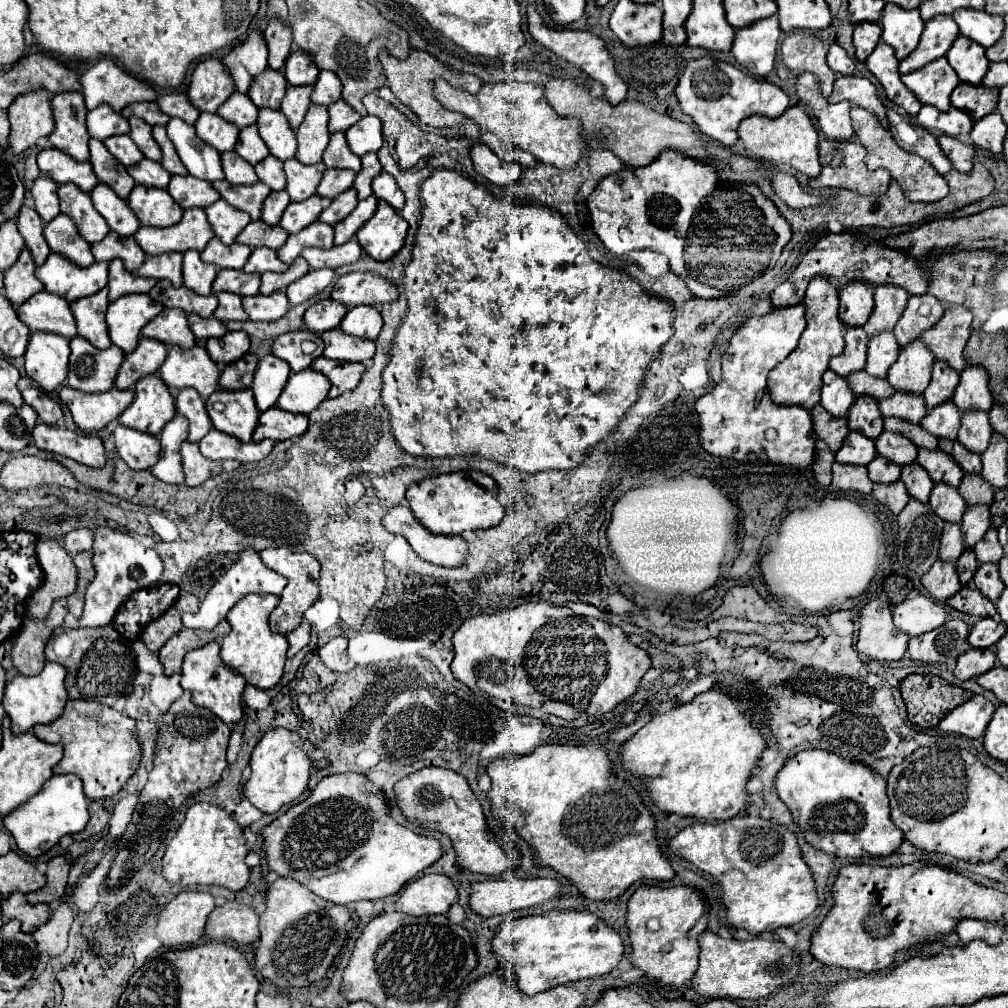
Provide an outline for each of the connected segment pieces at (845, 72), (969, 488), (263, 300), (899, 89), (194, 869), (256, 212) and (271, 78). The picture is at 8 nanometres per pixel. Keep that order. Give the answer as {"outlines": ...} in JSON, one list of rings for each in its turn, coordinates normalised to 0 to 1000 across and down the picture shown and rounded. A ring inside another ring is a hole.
{"outlines":[[[[826,44],[826,46],[822,48],[820,62],[822,62],[822,65],[824,65],[824,69],[826,69],[828,73],[834,73],[834,75],[846,75],[848,63],[846,63],[846,60],[840,56],[840,52],[838,52],[832,44]]],[[[957,470],[951,482],[951,488],[959,502],[965,500],[983,500],[985,496],[985,482],[975,476],[973,470]]],[[[271,290],[269,294],[255,292],[255,294],[241,296],[241,306],[249,317],[267,319],[267,317],[277,317],[279,313],[285,312],[287,298],[283,290]]],[[[872,40],[870,48],[860,58],[860,67],[876,83],[882,99],[886,99],[888,103],[898,107],[904,115],[908,115],[914,109],[914,101],[904,93],[904,89],[900,85],[896,85],[896,81],[892,77],[892,69],[890,69],[892,60],[888,58],[888,52],[882,44],[876,44],[876,40]]],[[[209,796],[191,798],[186,804],[186,810],[178,819],[174,831],[166,837],[166,843],[162,847],[162,869],[168,875],[178,875],[180,879],[217,877],[227,883],[243,881],[249,861],[243,857],[247,841],[241,823],[243,819],[239,819],[223,802],[217,802]]],[[[217,179],[211,181],[211,187],[219,192],[219,196],[223,200],[227,200],[231,206],[245,210],[249,214],[249,218],[257,218],[259,216],[259,206],[263,196],[267,194],[267,187],[259,181],[251,183],[251,185],[231,185],[225,179]]],[[[261,71],[261,75],[253,77],[253,83],[247,87],[247,97],[253,101],[255,107],[279,107],[279,99],[283,95],[285,77],[279,71]]]]}

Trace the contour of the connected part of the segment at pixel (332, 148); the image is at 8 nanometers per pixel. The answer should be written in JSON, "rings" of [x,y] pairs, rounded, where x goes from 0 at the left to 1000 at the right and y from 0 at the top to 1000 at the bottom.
{"rings":[[[340,131],[328,133],[328,141],[320,153],[320,161],[324,167],[346,167],[350,171],[356,171],[358,167],[358,157],[346,149]]]}

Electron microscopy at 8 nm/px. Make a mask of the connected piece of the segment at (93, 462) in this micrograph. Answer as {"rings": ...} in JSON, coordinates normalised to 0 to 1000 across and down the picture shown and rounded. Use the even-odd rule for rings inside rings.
{"rings":[[[37,421],[33,427],[33,437],[39,446],[63,450],[90,464],[104,462],[104,448],[102,448],[102,438],[98,433],[78,431],[66,425],[57,425],[57,423],[47,423],[47,421]]]}

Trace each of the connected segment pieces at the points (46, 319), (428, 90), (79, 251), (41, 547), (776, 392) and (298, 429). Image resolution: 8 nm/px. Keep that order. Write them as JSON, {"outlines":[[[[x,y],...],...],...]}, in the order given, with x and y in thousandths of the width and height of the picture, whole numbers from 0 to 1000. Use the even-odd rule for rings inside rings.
{"outlines":[[[[43,288],[31,294],[25,302],[17,306],[17,313],[31,329],[53,329],[64,335],[76,333],[74,315],[70,312],[68,300]]],[[[408,50],[406,58],[404,60],[394,60],[390,56],[386,56],[384,52],[378,52],[378,65],[382,69],[382,75],[384,75],[384,81],[386,81],[386,87],[390,89],[390,93],[404,105],[408,107],[416,119],[424,125],[432,125],[432,127],[449,127],[449,125],[457,125],[461,121],[461,115],[459,113],[451,113],[443,107],[439,107],[436,103],[436,99],[432,99],[432,93],[430,93],[430,87],[432,87],[432,79],[439,77],[443,79],[449,87],[455,87],[455,89],[463,89],[467,93],[473,93],[479,85],[479,81],[475,77],[471,77],[469,73],[457,73],[457,71],[451,71],[447,69],[445,65],[438,63],[434,58],[430,58],[428,54],[424,52],[418,52],[418,50]]],[[[59,212],[57,216],[45,222],[45,238],[53,250],[64,254],[72,262],[84,266],[90,260],[94,260],[88,248],[90,244],[78,234],[72,218],[64,212]]],[[[45,534],[37,538],[37,556],[47,575],[43,575],[35,593],[27,595],[27,611],[43,615],[55,595],[66,593],[76,583],[76,563],[70,550],[59,534]]],[[[807,274],[799,292],[799,315],[801,325],[797,327],[791,345],[763,369],[765,397],[773,401],[797,401],[807,405],[814,391],[814,373],[822,365],[822,357],[838,345],[838,321],[832,317],[832,288],[820,274]]],[[[267,405],[259,409],[255,425],[251,429],[251,437],[259,438],[263,435],[279,438],[305,429],[305,413],[281,409],[279,405]]]]}

